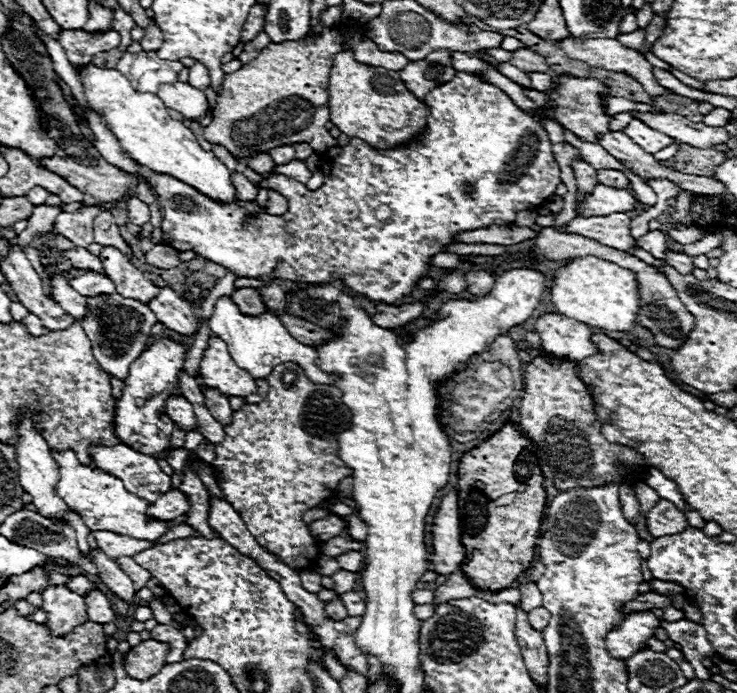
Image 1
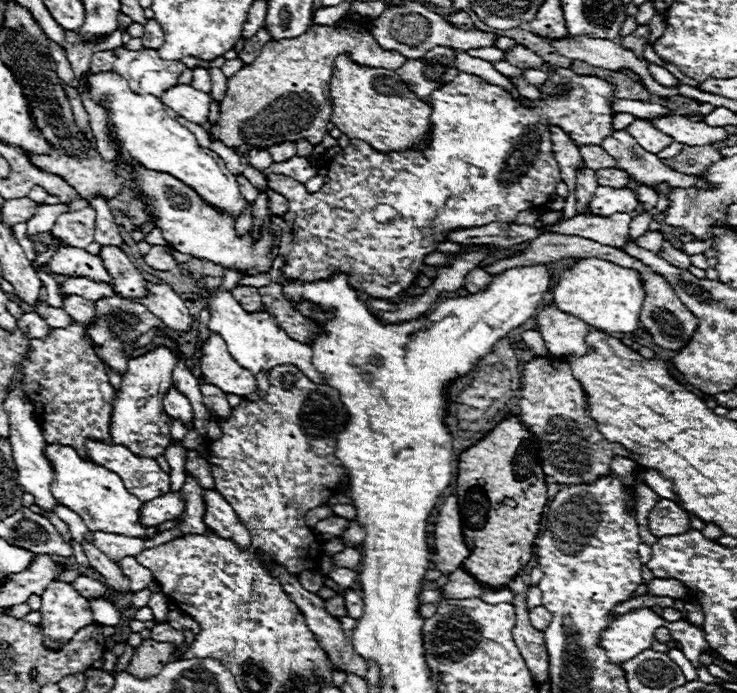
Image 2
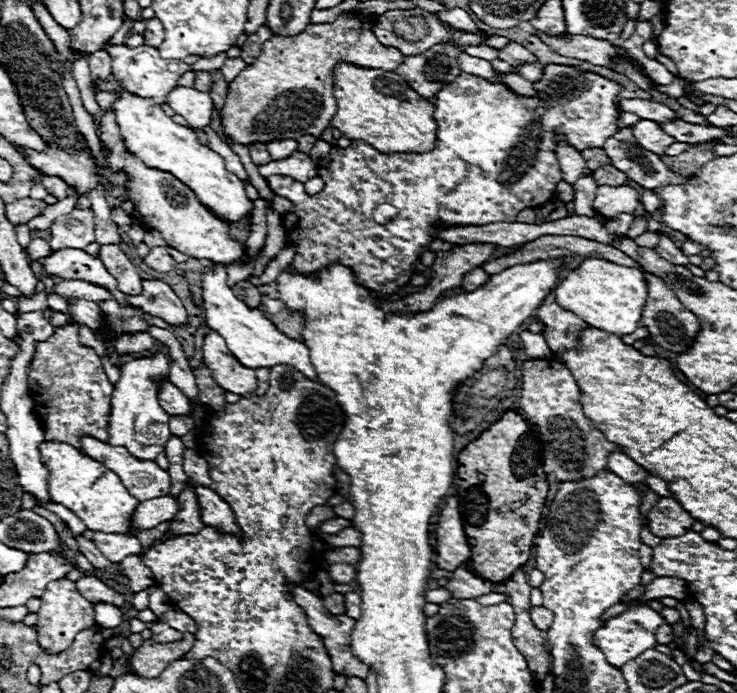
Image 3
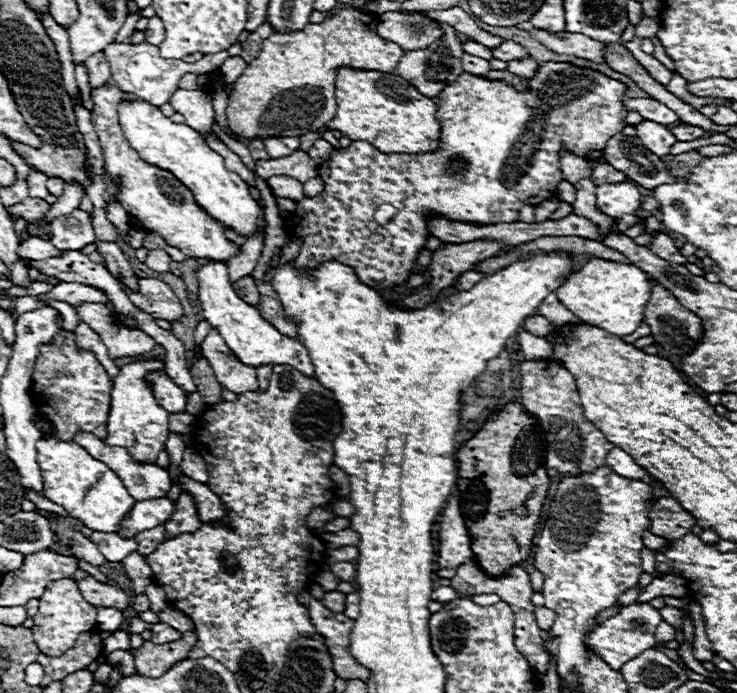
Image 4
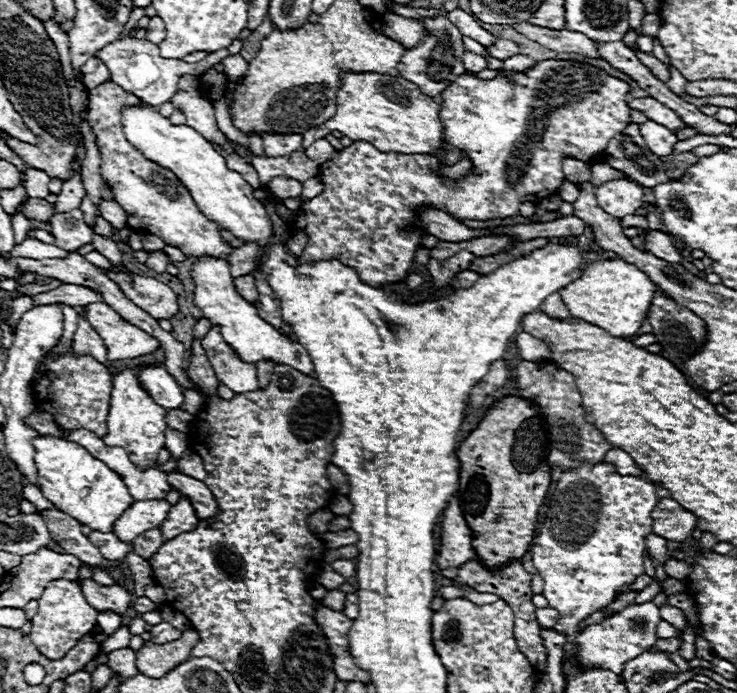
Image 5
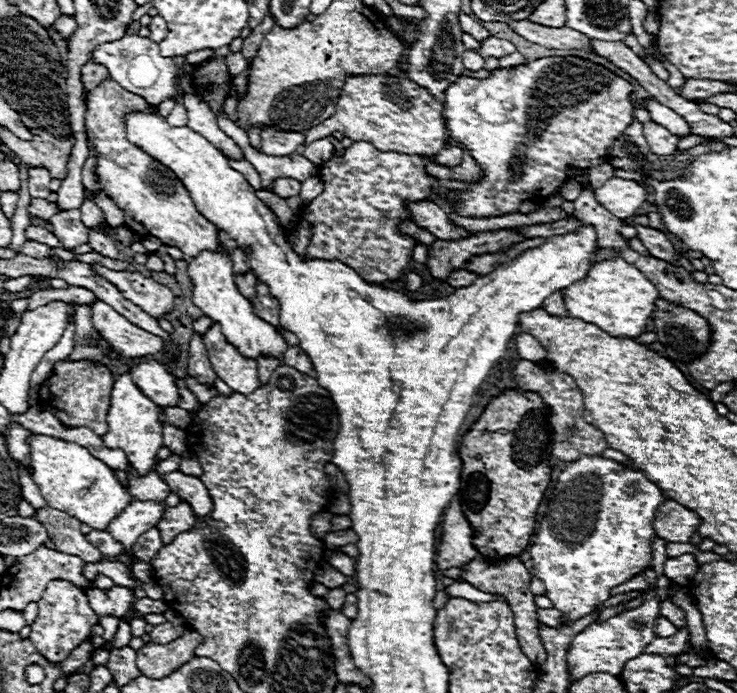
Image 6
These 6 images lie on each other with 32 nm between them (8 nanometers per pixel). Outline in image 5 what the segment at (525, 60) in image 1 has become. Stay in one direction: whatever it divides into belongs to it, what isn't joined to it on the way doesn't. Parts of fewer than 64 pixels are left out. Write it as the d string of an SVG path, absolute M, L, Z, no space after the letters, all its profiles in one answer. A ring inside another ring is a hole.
M496 40L496 42L488 44L488 46L484 46L484 50L486 50L488 56L498 58L498 60L510 58L510 56L514 56L514 54L520 52L520 48L514 42L510 42L510 40Z

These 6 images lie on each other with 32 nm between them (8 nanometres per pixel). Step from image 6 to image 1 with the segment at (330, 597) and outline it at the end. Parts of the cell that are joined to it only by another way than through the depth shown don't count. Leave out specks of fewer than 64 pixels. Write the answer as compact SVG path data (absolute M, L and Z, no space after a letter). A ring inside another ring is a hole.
M336 596L336 598L330 600L330 602L326 602L326 614L328 614L332 620L342 620L342 618L348 616L348 612L346 612L340 596Z

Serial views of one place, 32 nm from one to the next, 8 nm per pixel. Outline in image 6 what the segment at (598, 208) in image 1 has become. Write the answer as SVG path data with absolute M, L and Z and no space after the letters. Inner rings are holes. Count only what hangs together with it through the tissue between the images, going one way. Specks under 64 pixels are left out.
M624 178L606 180L606 184L596 188L594 194L608 212L614 212L614 216L622 220L634 216L642 202L646 202L646 188L640 182Z

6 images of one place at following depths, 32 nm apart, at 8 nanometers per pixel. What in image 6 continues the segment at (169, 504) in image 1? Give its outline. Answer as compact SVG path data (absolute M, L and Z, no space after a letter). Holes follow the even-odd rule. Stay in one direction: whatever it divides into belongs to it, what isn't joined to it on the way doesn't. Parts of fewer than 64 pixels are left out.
M134 500L130 502L106 528L106 532L118 540L126 554L130 558L134 557L134 542L150 528L154 528L158 524L158 520L162 518L166 504L164 502L140 502Z

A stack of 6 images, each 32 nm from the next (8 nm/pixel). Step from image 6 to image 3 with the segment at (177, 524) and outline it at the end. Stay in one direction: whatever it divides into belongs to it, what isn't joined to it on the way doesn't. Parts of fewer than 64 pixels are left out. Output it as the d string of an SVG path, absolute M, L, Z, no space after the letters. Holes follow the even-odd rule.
M184 488L178 496L180 502L180 514L170 520L170 530L174 536L178 534L194 534L202 530L202 520L200 520L200 506L196 500L196 494L190 488Z

